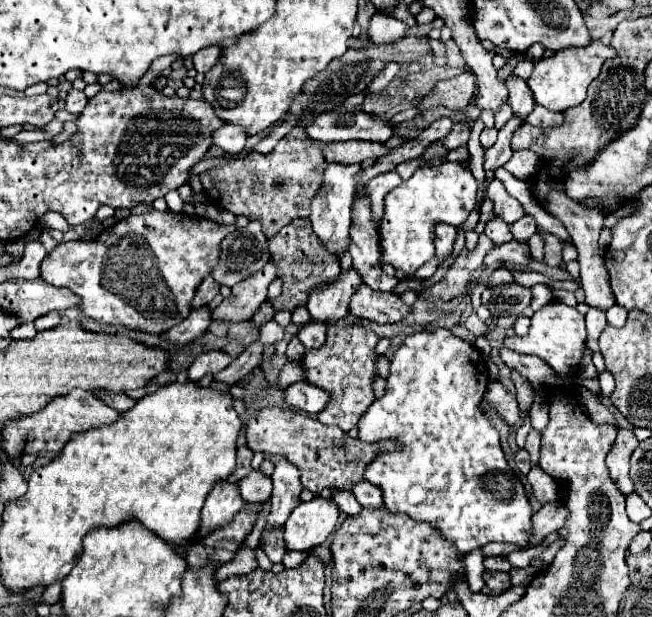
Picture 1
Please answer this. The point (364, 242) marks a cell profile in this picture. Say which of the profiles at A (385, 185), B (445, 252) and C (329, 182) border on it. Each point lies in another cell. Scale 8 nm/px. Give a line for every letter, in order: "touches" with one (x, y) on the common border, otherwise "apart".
A: touches (371, 208)
B: apart
C: touches (350, 221)

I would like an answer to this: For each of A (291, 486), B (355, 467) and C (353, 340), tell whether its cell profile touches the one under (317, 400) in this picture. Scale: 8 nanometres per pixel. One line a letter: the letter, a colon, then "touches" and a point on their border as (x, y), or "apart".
A: apart
B: touches (299, 411)
C: touches (323, 389)

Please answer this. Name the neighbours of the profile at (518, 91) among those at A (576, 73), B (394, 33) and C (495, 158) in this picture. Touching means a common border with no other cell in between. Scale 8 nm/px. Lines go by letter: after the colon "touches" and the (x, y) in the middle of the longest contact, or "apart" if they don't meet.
A: touches (531, 91)
B: apart
C: touches (520, 115)

